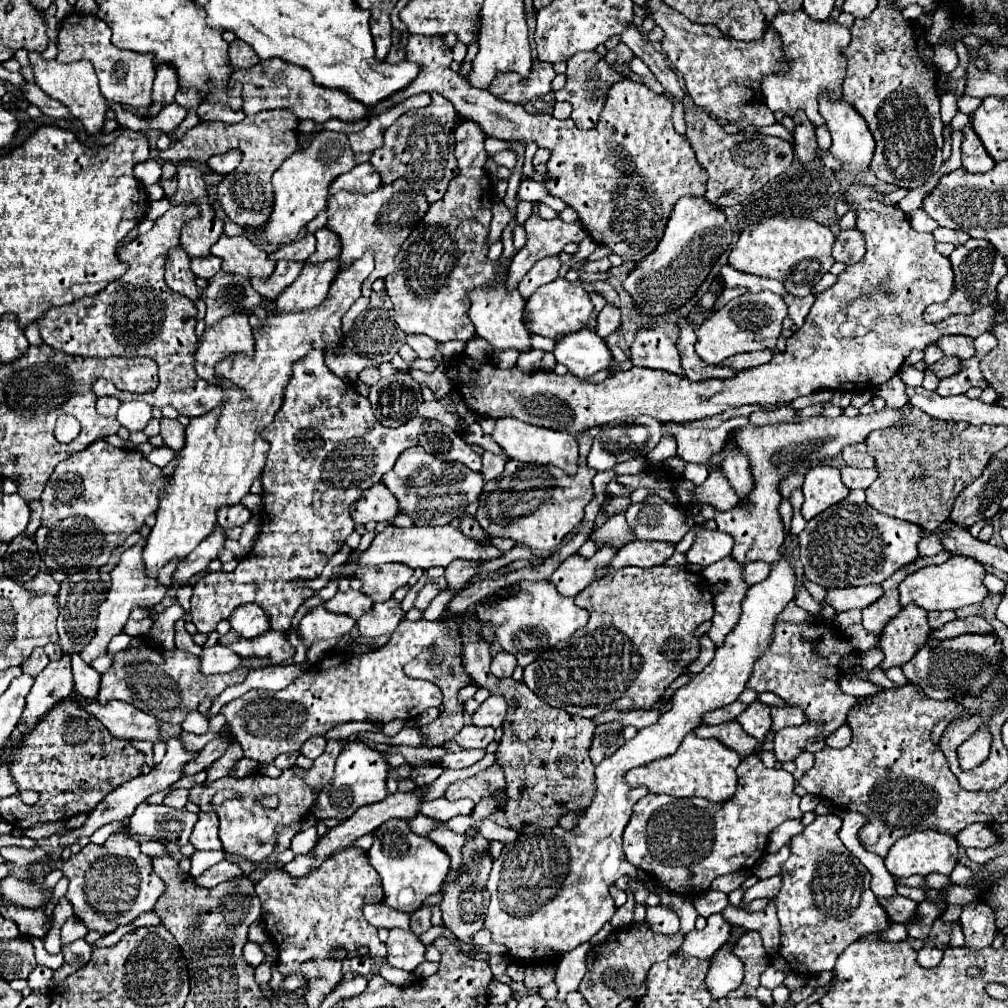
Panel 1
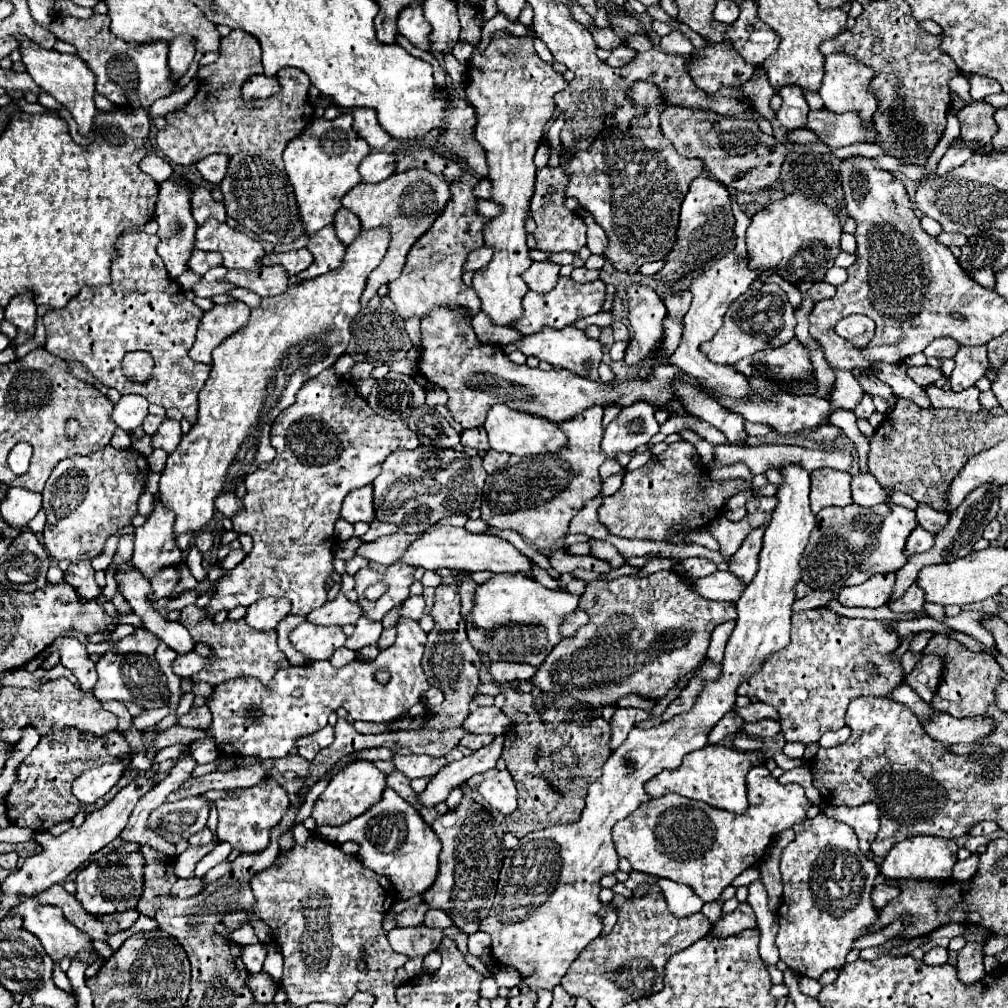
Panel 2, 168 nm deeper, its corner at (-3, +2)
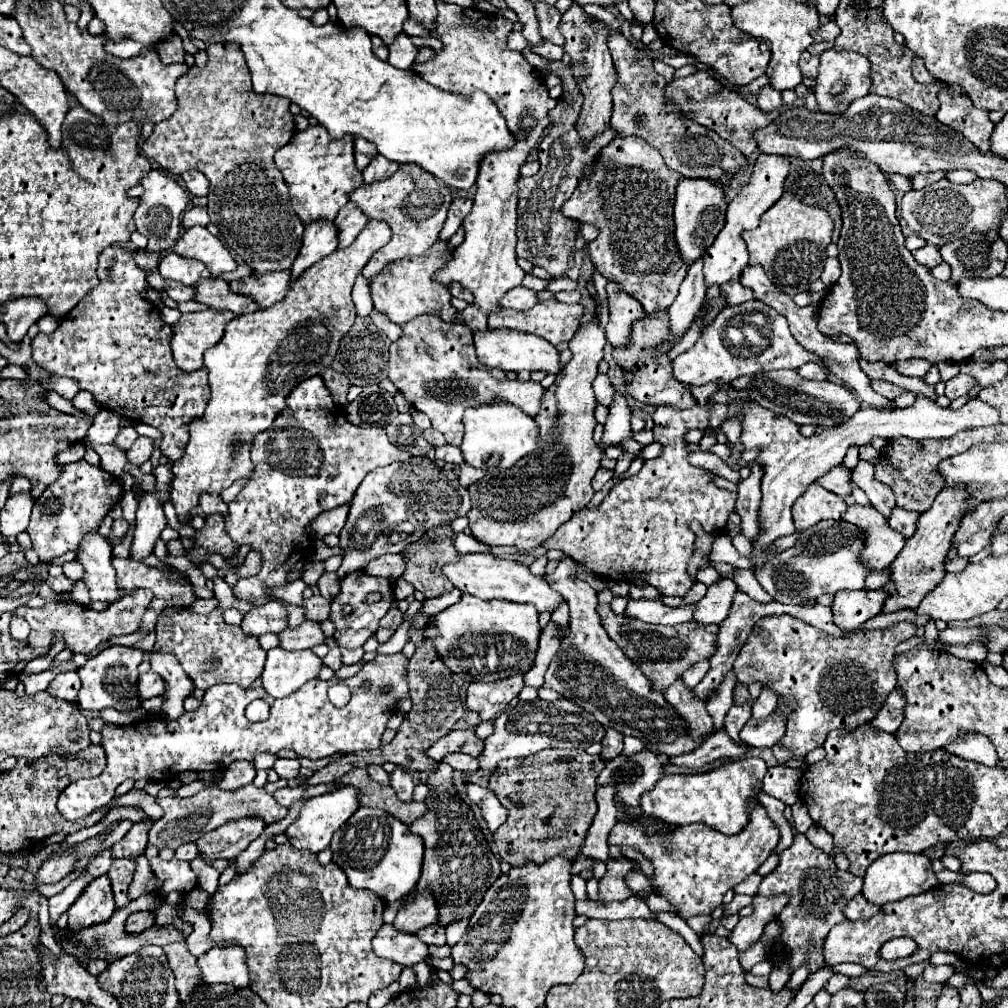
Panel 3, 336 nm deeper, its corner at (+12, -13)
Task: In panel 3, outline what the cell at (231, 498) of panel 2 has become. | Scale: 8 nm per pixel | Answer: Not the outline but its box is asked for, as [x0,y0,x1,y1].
[200,495,228,515]

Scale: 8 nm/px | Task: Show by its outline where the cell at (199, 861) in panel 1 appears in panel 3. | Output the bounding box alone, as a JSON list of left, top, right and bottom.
[150,857,198,893]

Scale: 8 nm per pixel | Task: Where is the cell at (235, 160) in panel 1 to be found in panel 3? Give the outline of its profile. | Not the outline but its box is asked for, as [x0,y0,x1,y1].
[182,171,208,197]

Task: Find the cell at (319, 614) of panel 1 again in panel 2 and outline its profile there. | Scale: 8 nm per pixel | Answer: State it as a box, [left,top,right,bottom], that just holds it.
[289,622,345,662]

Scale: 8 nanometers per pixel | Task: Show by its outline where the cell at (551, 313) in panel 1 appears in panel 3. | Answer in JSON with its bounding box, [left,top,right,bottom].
[488,299,584,345]

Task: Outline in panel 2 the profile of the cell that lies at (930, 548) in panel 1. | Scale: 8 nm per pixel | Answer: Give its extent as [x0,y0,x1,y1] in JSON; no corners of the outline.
[907,526,933,556]

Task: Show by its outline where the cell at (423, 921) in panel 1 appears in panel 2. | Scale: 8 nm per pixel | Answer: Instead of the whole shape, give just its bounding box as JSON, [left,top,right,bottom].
[423,910,453,928]

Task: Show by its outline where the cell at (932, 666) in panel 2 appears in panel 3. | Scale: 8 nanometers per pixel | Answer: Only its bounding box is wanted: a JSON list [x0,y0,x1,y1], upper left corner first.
[872,687,906,733]

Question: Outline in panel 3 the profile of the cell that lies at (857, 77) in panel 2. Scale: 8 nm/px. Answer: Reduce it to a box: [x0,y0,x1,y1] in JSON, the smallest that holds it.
[814,51,870,113]

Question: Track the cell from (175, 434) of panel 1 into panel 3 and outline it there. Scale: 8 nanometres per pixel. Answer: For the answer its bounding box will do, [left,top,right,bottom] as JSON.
[126,437,154,467]

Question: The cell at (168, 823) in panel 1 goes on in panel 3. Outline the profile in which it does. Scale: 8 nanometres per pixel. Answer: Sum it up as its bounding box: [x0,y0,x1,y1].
[148,785,286,849]

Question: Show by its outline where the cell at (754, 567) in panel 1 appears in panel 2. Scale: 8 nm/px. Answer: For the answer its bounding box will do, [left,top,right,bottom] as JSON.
[695,570,743,602]

